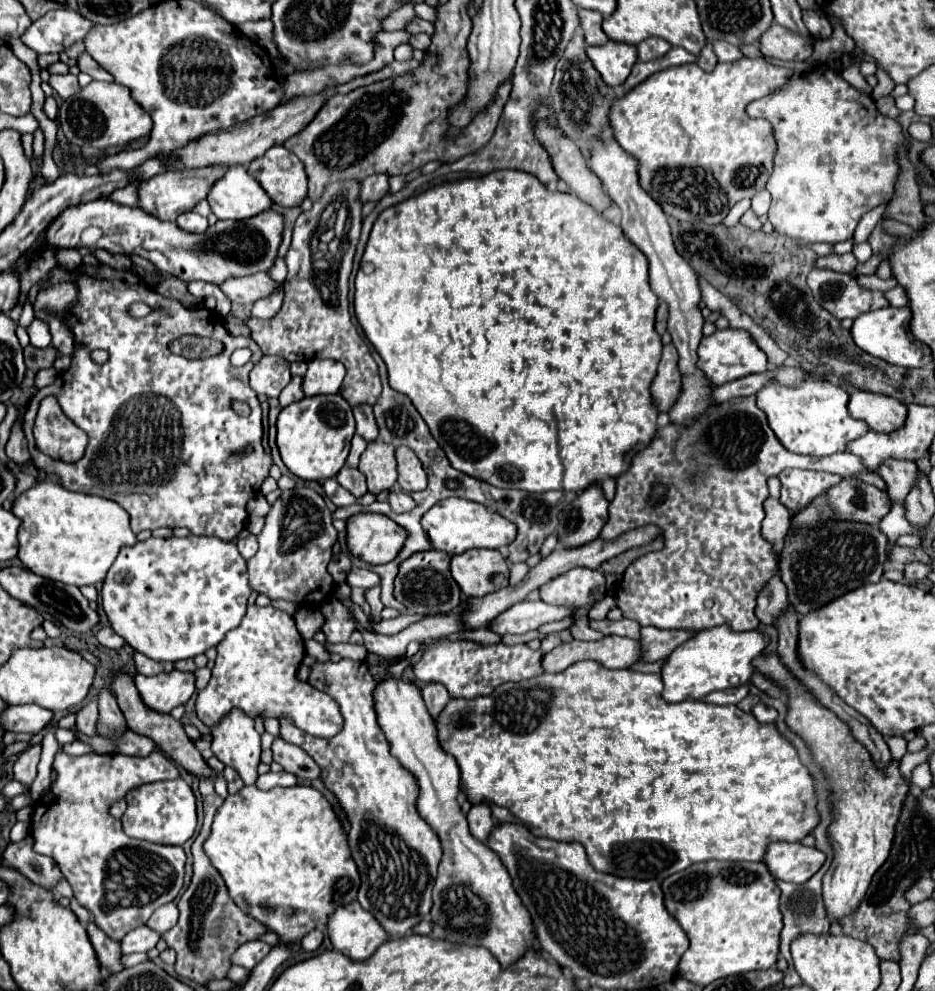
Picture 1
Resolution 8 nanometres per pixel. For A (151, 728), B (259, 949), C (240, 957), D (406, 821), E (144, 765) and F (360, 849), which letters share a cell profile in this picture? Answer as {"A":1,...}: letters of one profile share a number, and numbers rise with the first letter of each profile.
{"A":1,"B":2,"C":2,"D":3,"E":4,"F":3}

